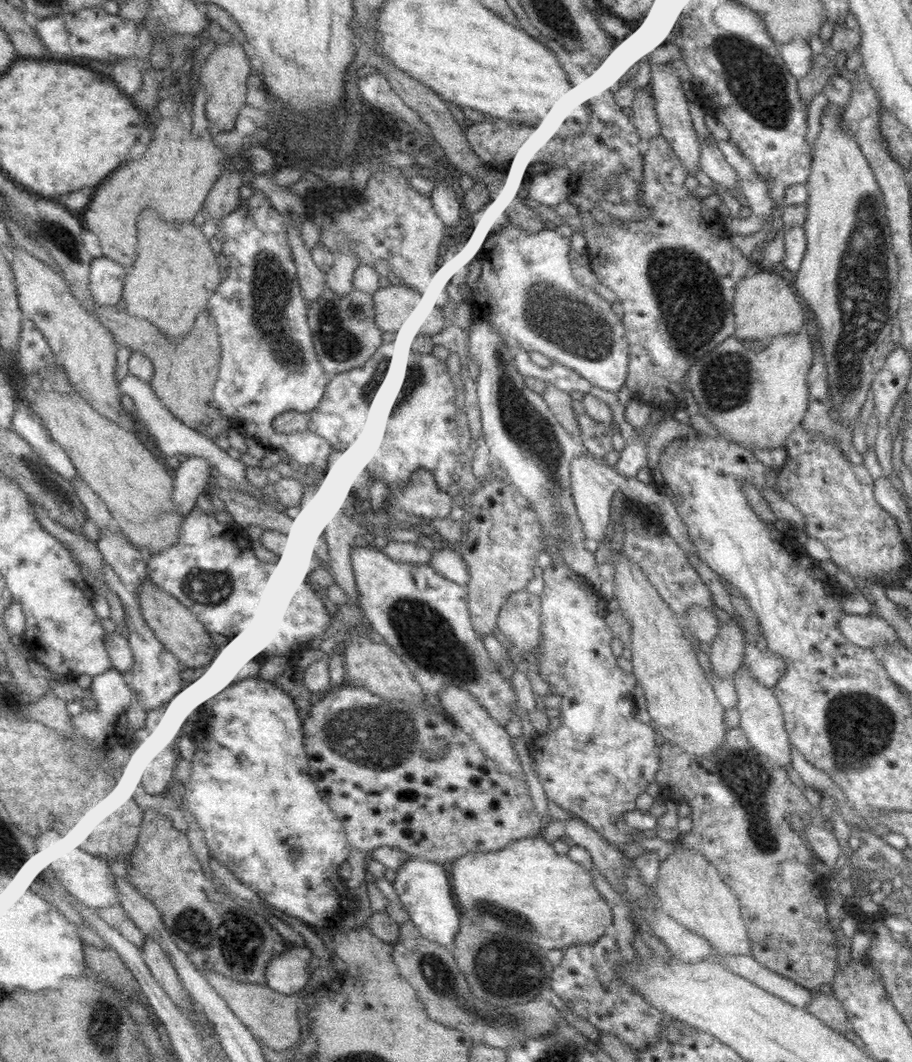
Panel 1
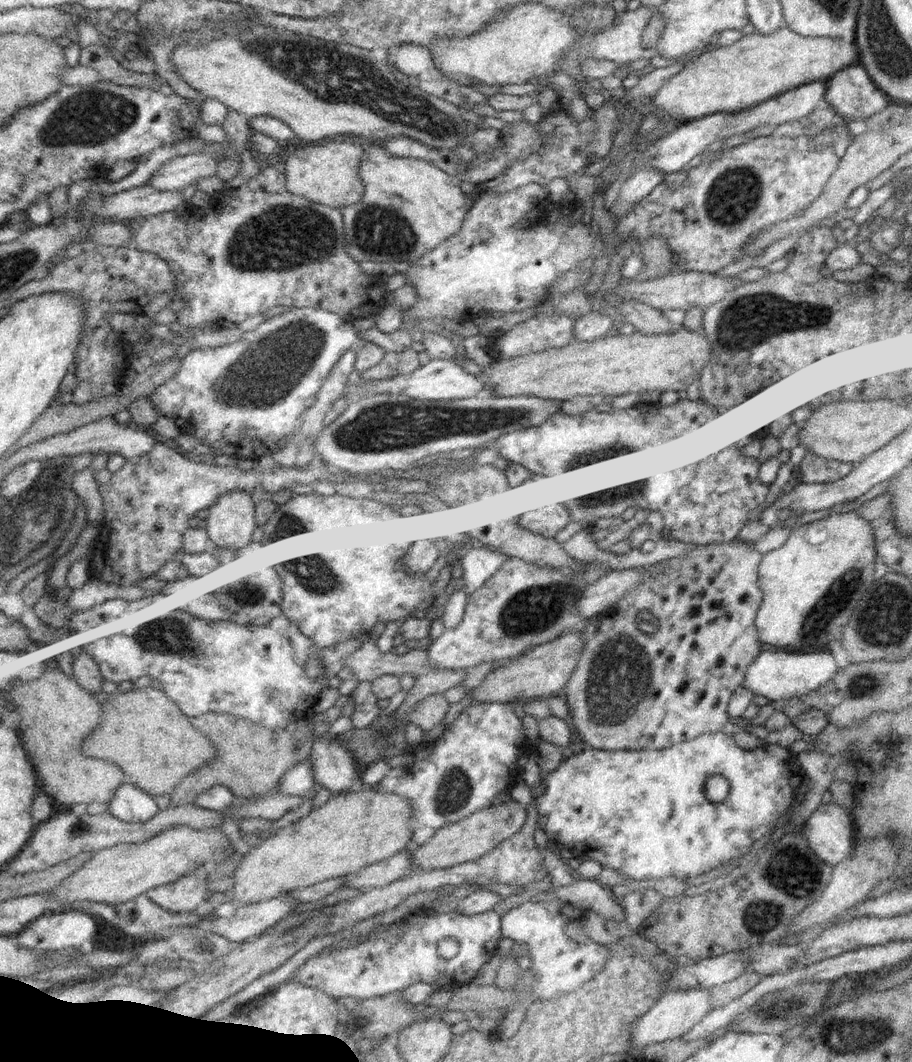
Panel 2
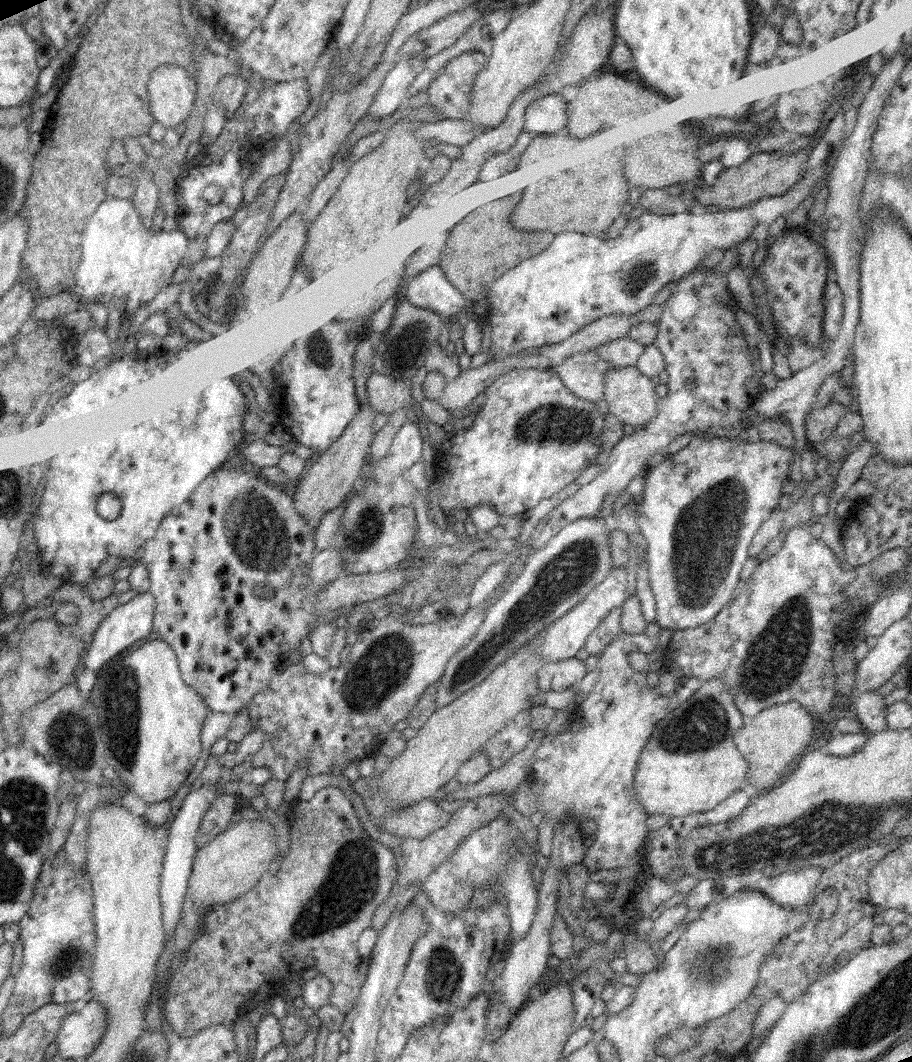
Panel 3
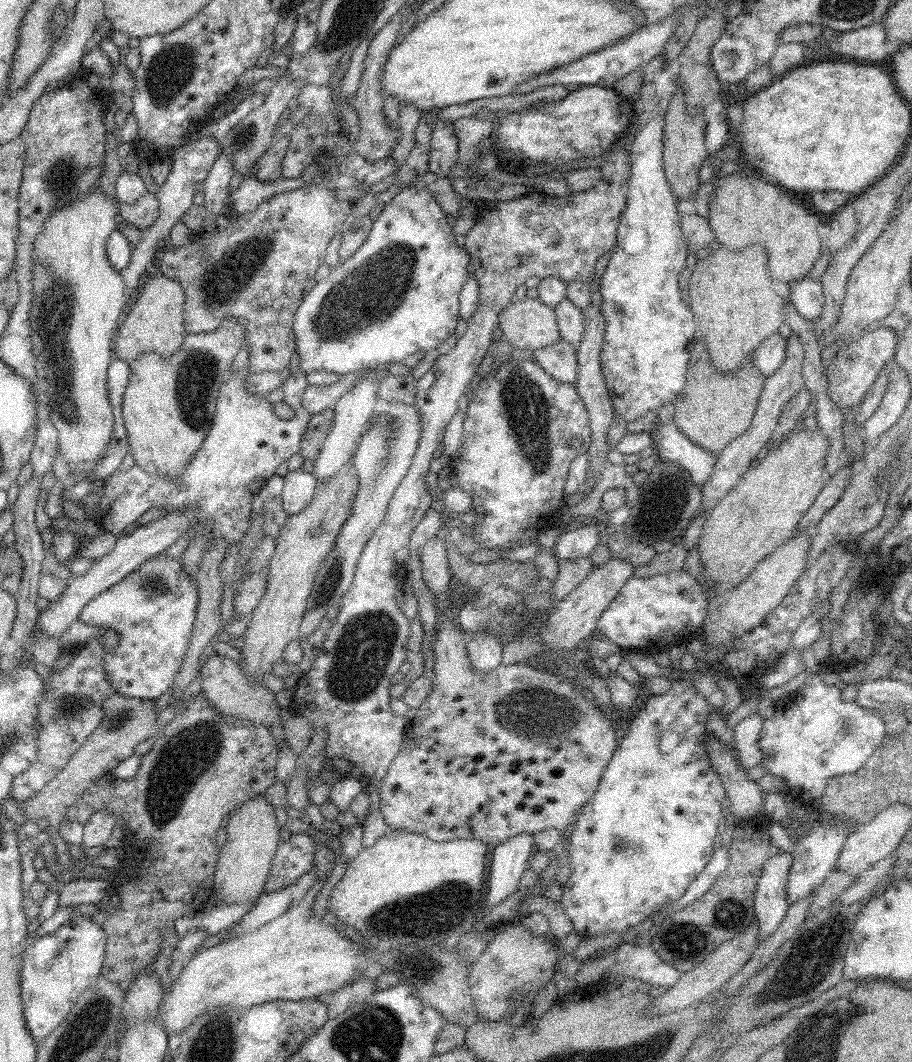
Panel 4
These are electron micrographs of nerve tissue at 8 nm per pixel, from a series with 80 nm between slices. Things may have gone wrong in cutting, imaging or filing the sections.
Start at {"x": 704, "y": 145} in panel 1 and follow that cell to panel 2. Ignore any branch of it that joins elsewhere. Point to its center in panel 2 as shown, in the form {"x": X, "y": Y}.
{"x": 183, "y": 170}

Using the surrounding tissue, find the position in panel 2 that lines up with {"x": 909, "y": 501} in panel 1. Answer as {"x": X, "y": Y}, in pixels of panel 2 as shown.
{"x": 546, "y": 86}

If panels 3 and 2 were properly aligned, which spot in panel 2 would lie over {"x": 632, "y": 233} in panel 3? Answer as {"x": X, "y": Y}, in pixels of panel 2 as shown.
{"x": 135, "y": 671}

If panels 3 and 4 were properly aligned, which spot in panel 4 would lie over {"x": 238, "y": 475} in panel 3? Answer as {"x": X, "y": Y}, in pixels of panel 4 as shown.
{"x": 604, "y": 714}

